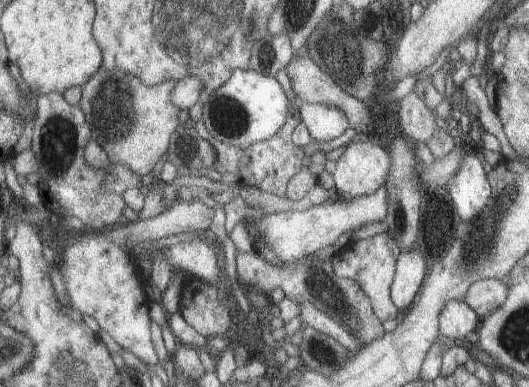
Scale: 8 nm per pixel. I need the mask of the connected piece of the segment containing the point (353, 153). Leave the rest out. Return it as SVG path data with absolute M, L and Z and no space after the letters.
M371 137L353 139L335 165L335 171L333 171L335 189L333 191L339 197L351 197L351 199L373 195L375 191L379 191L385 185L387 175L391 171L389 167L391 167L391 157L389 157L387 149L379 147L379 143L371 141Z

